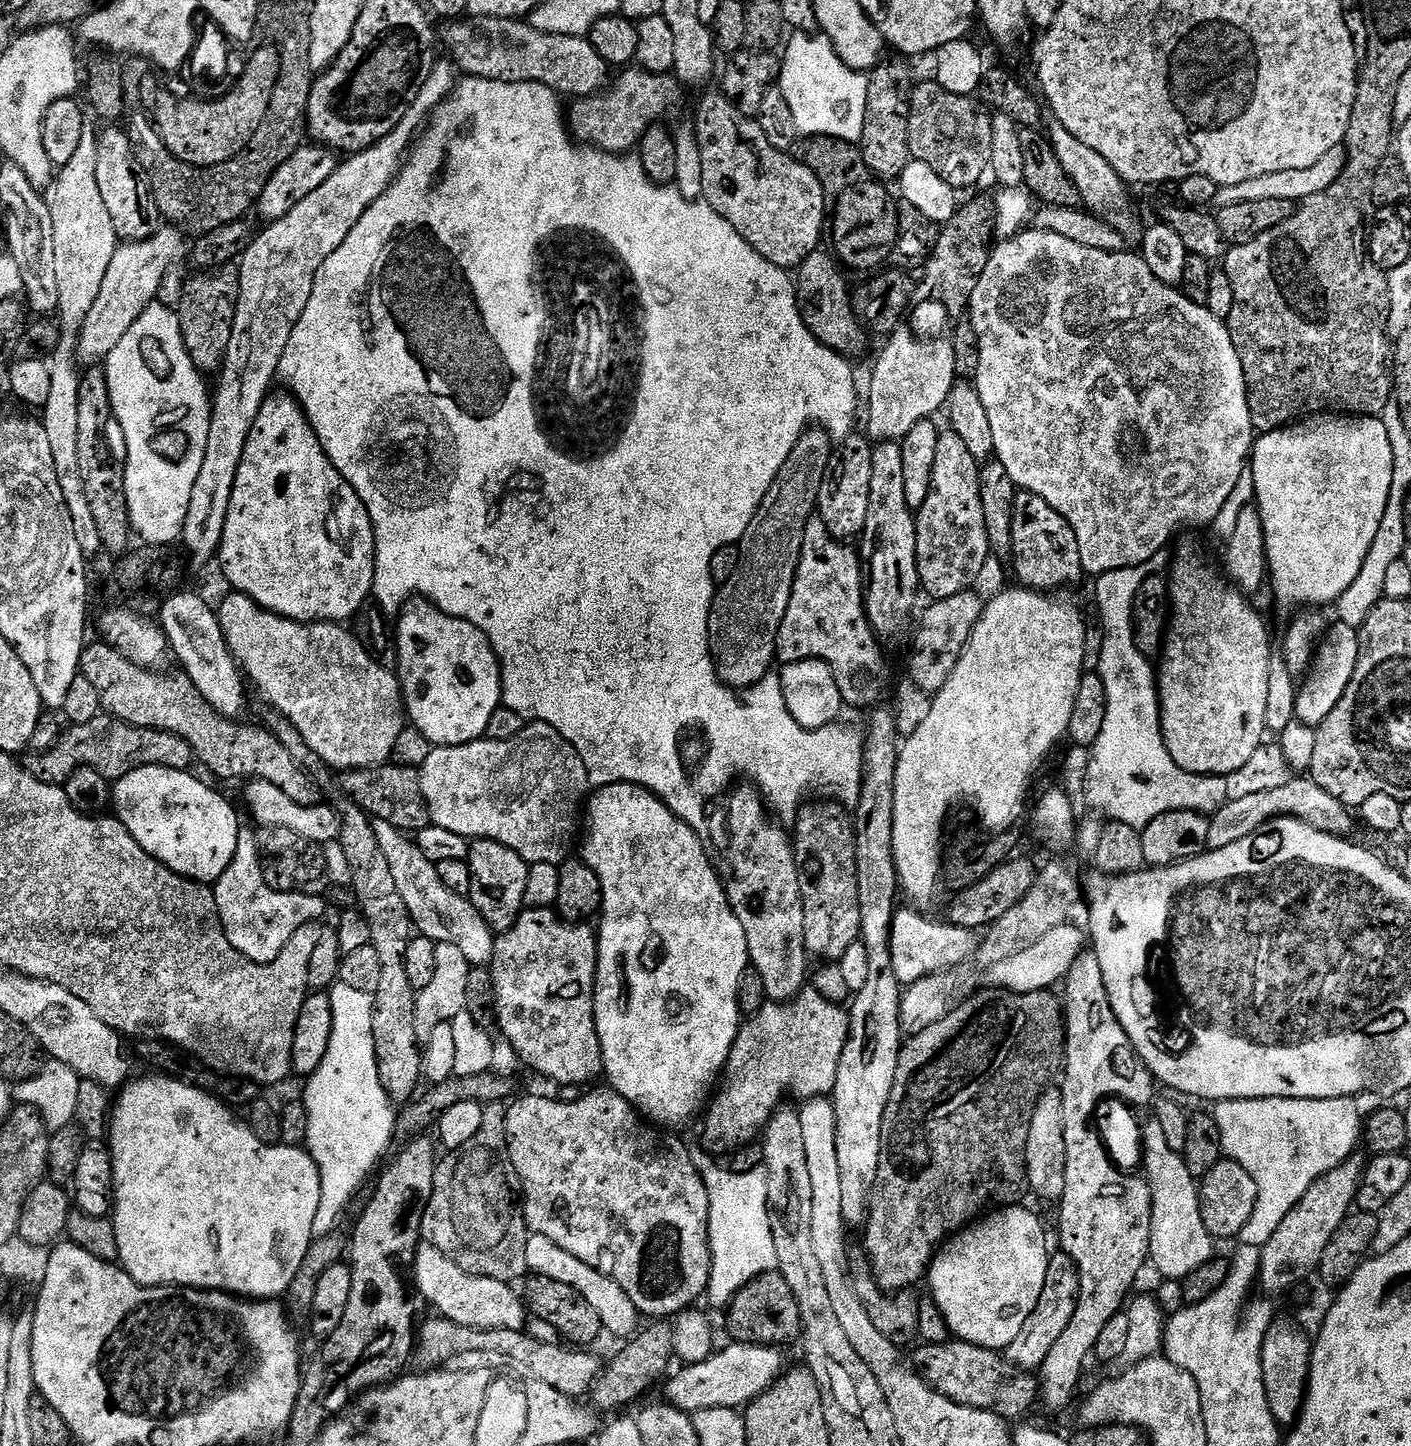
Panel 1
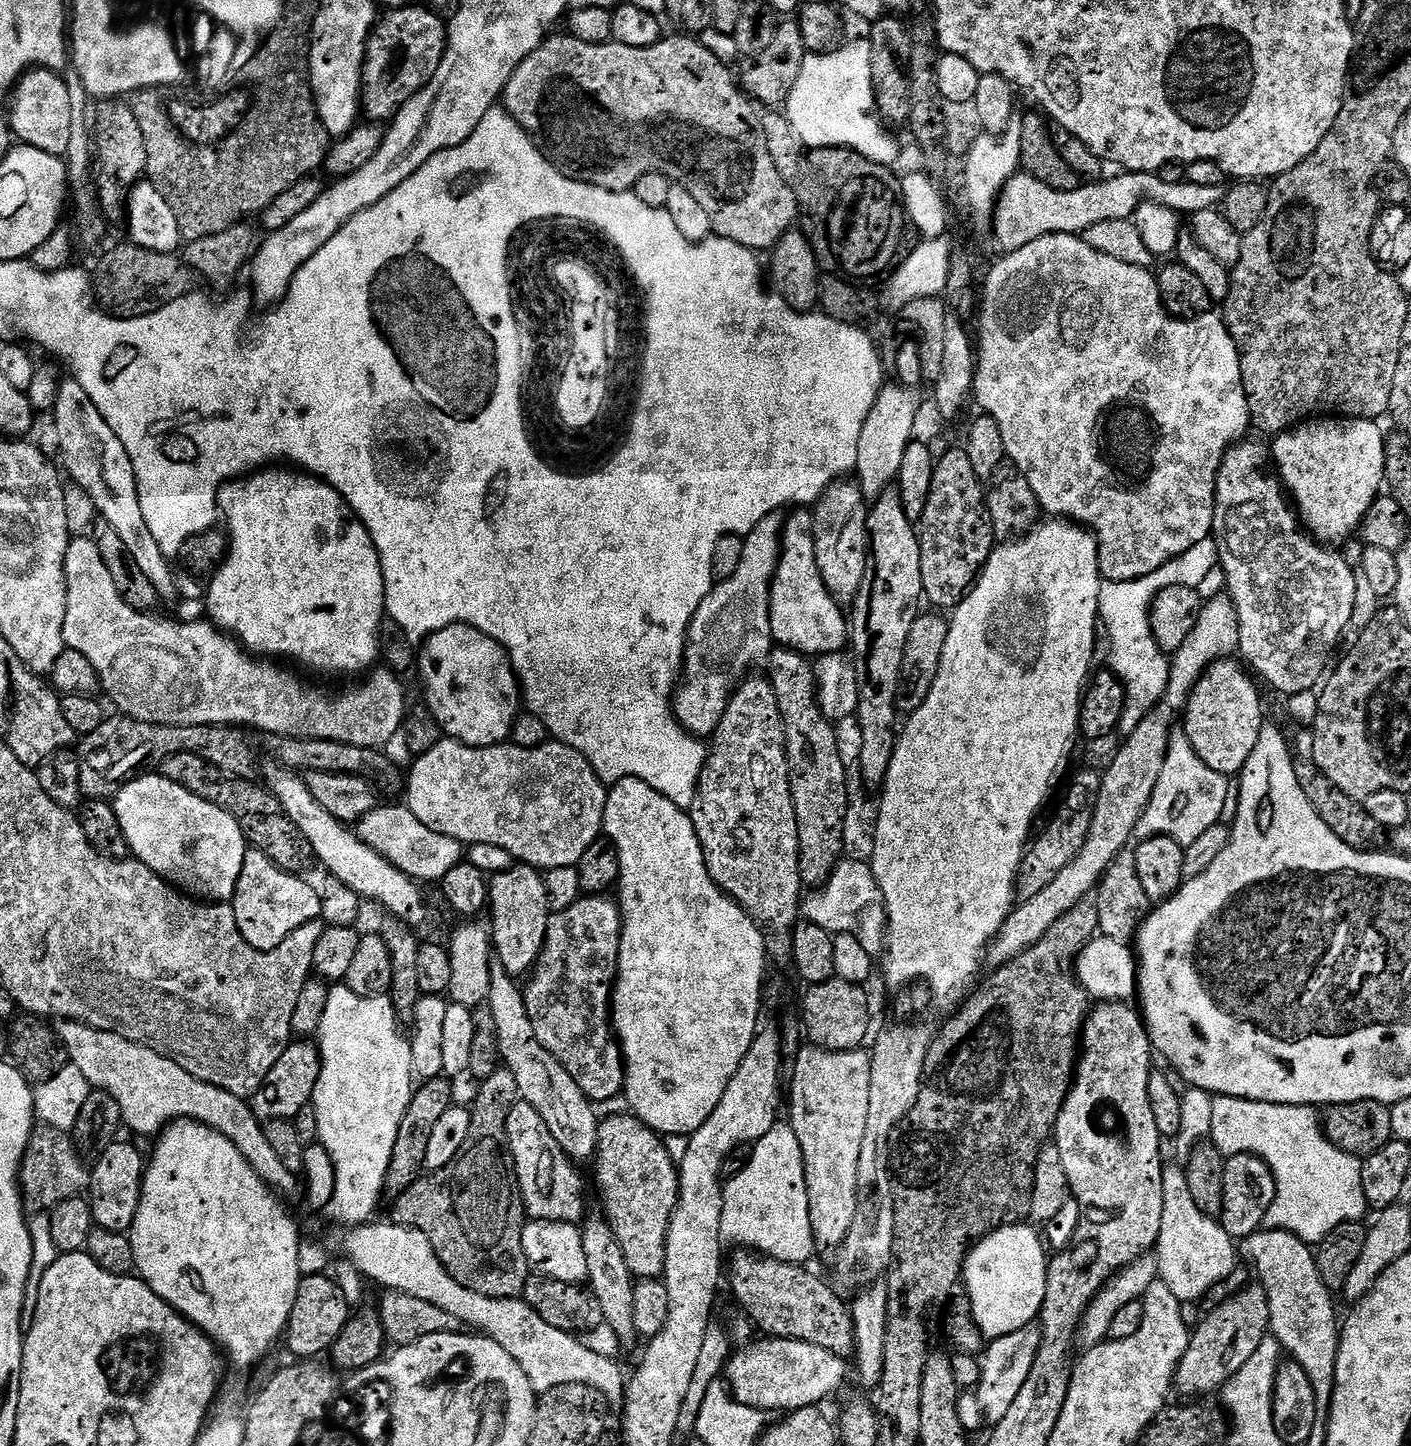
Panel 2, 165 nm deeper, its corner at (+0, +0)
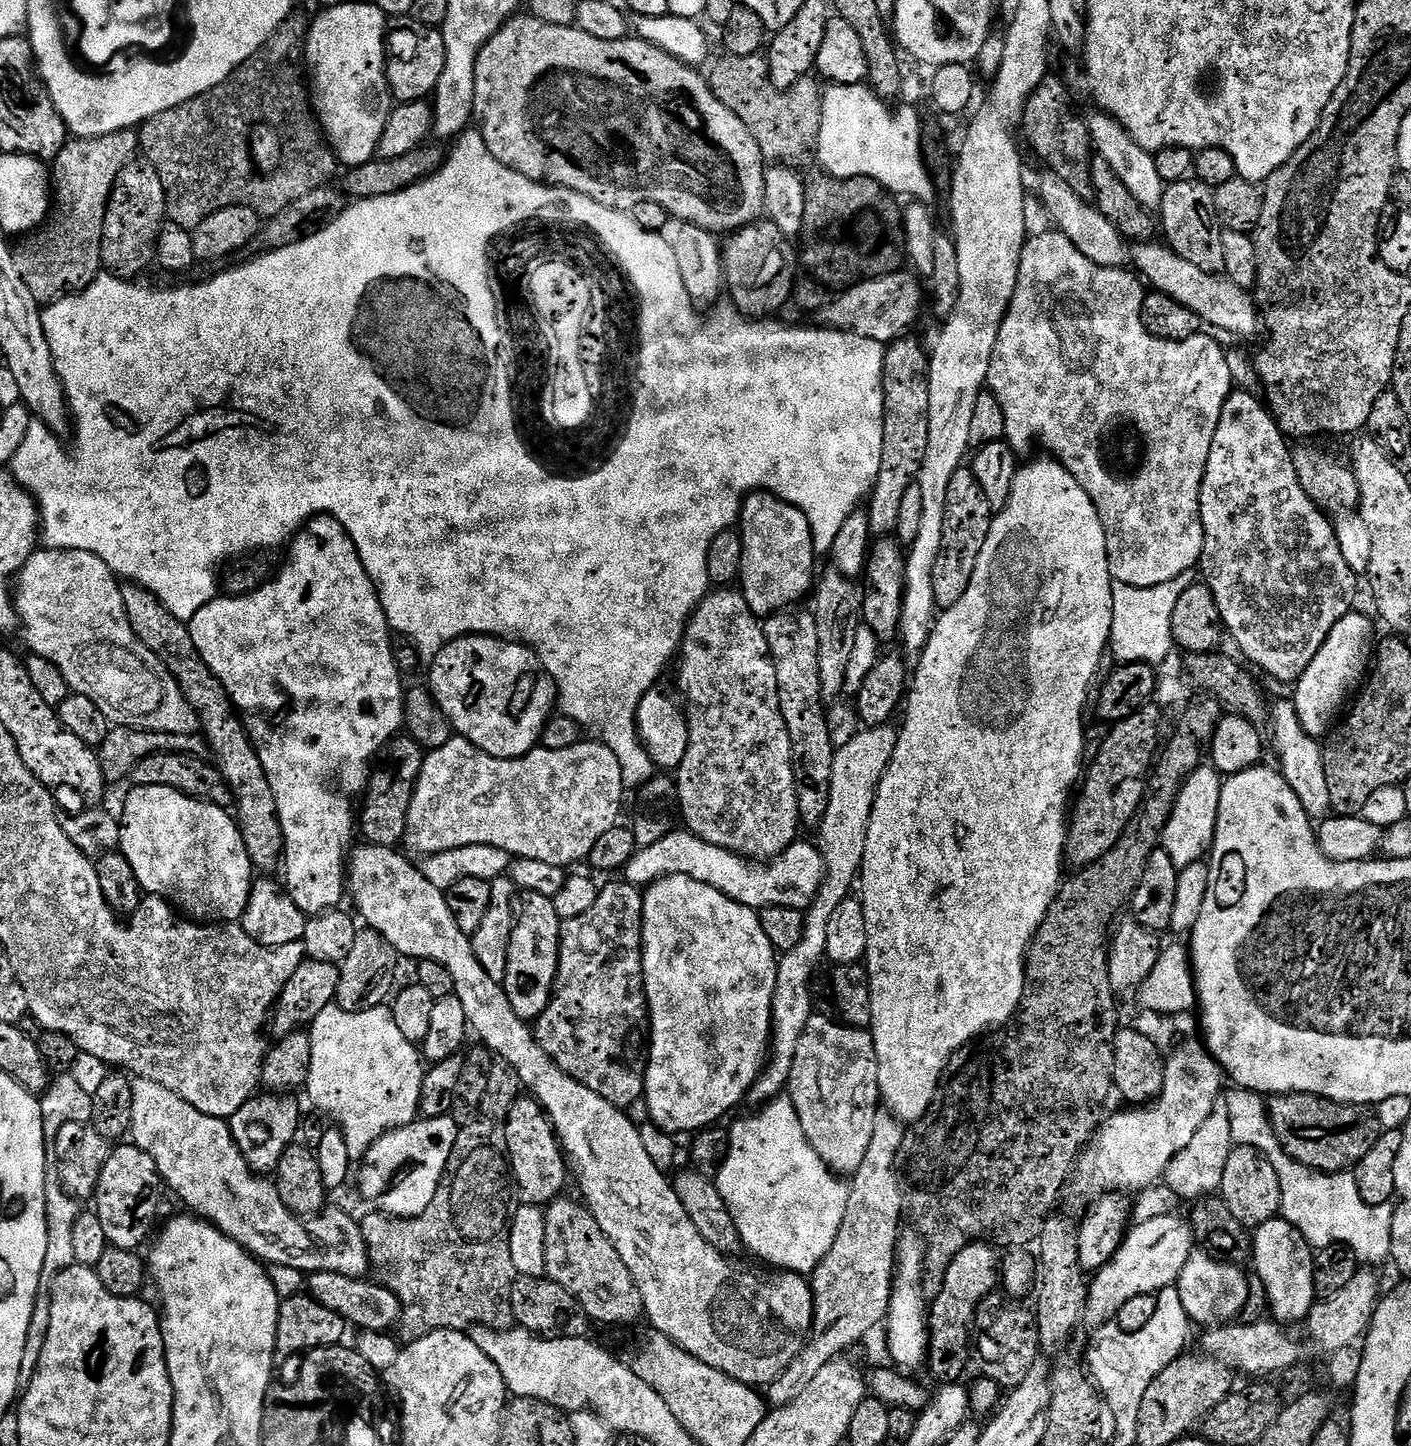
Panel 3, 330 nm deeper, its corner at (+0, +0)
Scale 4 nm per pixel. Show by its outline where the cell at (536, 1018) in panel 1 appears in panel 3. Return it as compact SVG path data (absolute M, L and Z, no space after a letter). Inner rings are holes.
M616 878L613 884L604 884L598 894L598 902L586 910L586 914L578 914L578 918L570 918L563 921L560 929L560 961L558 962L558 974L554 982L554 990L546 1010L535 1021L534 1031L536 1040L546 1050L546 1054L552 1056L552 1061L566 1074L570 1074L582 1086L594 1090L606 1102L621 1110L631 1109L631 1104L640 1104L644 1095L644 1083L648 1073L648 1050L650 1047L650 1021L648 1018L648 994L644 989L644 892L637 885L628 883L623 878Z

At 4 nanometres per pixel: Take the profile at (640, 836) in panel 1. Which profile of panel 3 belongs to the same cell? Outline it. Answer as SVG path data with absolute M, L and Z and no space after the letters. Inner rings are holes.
M667 876L647 885L644 892L644 989L648 994L648 1018L650 1021L650 1047L648 1050L648 1073L644 1083L643 1103L648 1103L647 1119L664 1132L695 1134L701 1128L710 1128L721 1123L727 1112L732 1112L740 1103L748 1100L748 1092L754 1082L764 1073L764 1065L770 1055L772 1043L772 1003L776 985L778 953L772 947L757 909L747 908L734 902L726 894L714 890L706 882L690 876Z

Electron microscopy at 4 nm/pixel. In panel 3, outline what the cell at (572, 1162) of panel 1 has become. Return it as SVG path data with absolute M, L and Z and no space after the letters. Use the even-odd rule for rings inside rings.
M521 1095L519 1100L514 1102L514 1106L508 1115L506 1122L506 1138L508 1139L508 1159L512 1165L512 1178L515 1191L519 1199L524 1204L534 1204L537 1206L547 1206L565 1191L564 1188L564 1164L566 1168L566 1156L560 1147L560 1141L556 1135L556 1130L552 1126L552 1121L544 1115L544 1110L539 1102L531 1095Z

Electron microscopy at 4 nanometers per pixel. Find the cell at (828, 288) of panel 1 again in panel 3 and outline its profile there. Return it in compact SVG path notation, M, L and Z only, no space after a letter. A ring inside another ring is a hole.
M764 218L747 228L731 233L729 244L722 248L724 283L731 303L749 318L772 318L779 308L789 307L792 291L798 279L798 248L778 230L771 220Z

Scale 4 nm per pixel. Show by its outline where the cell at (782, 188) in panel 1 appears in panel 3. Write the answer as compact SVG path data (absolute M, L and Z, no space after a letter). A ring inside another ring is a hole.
M517 14L507 20L484 45L476 59L474 74L474 120L478 130L494 158L502 162L502 166L510 166L518 174L530 178L539 184L547 184L554 188L569 188L578 194L586 194L586 198L594 198L607 208L616 208L620 212L628 212L638 202L658 202L658 206L666 209L669 217L680 219L684 224L693 224L713 234L731 234L757 223L765 215L764 210L764 174L766 161L754 134L712 93L711 83L695 67L682 64L670 54L666 54L658 46L648 40L625 38L606 42L602 38L594 38L594 34L586 34L575 26L550 26L550 22L542 22L531 14Z

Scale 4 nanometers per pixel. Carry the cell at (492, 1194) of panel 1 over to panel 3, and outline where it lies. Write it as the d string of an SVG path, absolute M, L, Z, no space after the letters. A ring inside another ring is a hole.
M497 1059L492 1065L490 1074L490 1086L486 1086L486 1098L482 1098L480 1113L475 1120L469 1124L463 1125L458 1134L458 1142L454 1142L454 1150L450 1154L450 1162L446 1162L446 1170L442 1174L442 1182L434 1194L434 1202L422 1210L422 1214L417 1216L388 1216L379 1210L368 1210L363 1217L359 1217L358 1223L362 1230L362 1236L368 1247L371 1260L370 1264L373 1269L381 1268L384 1271L382 1283L384 1287L391 1290L395 1296L400 1299L402 1309L402 1329L408 1335L408 1338L425 1336L431 1332L437 1332L443 1328L454 1328L457 1330L471 1329L474 1324L485 1324L488 1328L511 1328L514 1321L512 1318L512 1291L518 1279L518 1273L514 1266L514 1258L510 1256L510 1213L513 1211L512 1196L514 1200L514 1181L512 1178L512 1165L508 1159L508 1139L506 1138L506 1122L514 1102L519 1100L522 1095L522 1085L518 1074L502 1059Z

